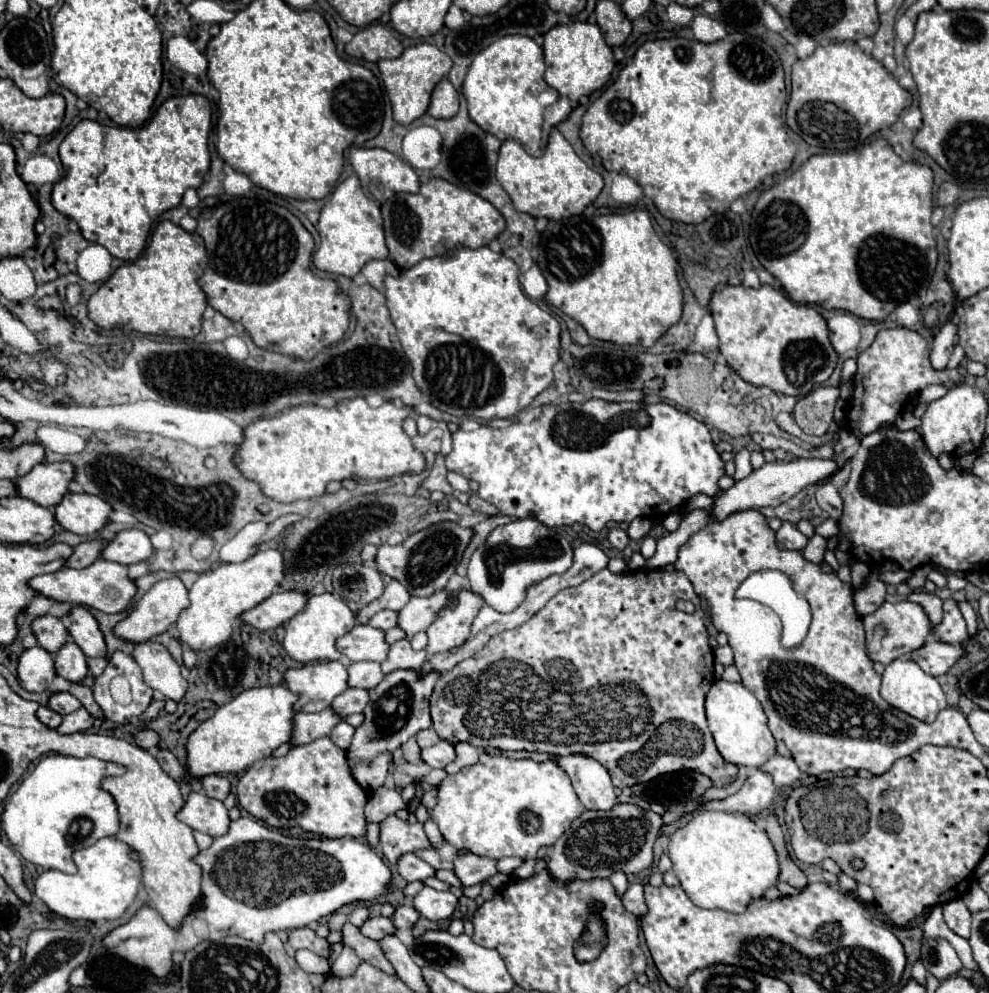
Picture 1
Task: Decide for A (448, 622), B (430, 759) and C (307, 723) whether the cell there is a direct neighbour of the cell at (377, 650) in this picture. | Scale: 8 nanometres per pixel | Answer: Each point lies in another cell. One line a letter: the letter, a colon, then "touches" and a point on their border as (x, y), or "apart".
A: apart
B: apart
C: apart

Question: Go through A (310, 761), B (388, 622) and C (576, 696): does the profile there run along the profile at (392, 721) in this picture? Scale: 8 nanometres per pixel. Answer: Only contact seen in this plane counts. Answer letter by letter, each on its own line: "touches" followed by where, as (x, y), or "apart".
A: touches (353, 775)
B: apart
C: touches (429, 702)

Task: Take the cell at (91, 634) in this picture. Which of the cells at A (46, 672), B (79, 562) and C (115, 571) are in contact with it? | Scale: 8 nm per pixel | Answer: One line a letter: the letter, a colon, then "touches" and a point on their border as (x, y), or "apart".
A: apart
B: apart
C: touches (83, 605)

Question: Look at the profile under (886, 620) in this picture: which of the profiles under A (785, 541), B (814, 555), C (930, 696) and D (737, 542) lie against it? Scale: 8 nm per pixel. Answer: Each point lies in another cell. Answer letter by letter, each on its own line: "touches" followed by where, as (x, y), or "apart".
A: apart
B: apart
C: touches (897, 658)
D: touches (864, 641)

